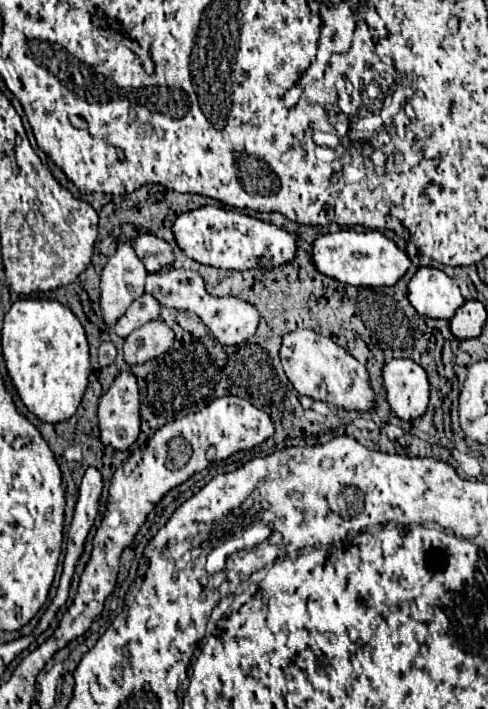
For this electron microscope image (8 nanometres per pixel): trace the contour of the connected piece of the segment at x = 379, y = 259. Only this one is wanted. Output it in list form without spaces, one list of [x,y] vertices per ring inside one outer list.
[[[341,229],[337,233],[327,233],[315,239],[311,249],[311,261],[319,273],[337,279],[347,285],[365,285],[365,287],[383,287],[395,285],[399,277],[405,275],[411,261],[405,251],[397,249],[393,241],[389,241],[379,231],[355,233],[349,229]]]

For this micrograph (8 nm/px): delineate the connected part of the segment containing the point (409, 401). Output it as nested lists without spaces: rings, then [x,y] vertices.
[[[393,359],[383,367],[383,387],[391,413],[403,421],[421,417],[429,403],[429,381],[421,365],[411,359]]]

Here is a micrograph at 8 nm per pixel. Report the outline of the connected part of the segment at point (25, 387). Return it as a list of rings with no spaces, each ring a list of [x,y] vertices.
[[[19,299],[3,319],[3,357],[9,377],[25,407],[45,423],[61,423],[75,415],[87,389],[89,345],[83,325],[59,301]]]

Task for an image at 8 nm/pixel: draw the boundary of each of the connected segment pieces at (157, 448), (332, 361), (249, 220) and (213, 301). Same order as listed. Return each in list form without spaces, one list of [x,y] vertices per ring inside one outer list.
[[[225,395],[221,399],[215,399],[209,403],[205,409],[185,415],[181,419],[175,419],[167,423],[163,429],[159,429],[149,441],[147,447],[143,449],[143,459],[135,467],[121,465],[109,485],[109,501],[107,501],[107,511],[101,521],[101,527],[97,529],[97,535],[93,539],[93,551],[91,559],[85,565],[85,571],[81,575],[81,583],[77,589],[75,603],[67,609],[63,619],[59,621],[57,631],[49,641],[45,641],[43,647],[47,647],[47,655],[63,649],[69,641],[81,637],[85,631],[89,631],[91,623],[99,619],[103,613],[103,603],[105,597],[113,591],[117,571],[119,571],[119,557],[127,545],[131,545],[135,533],[143,525],[145,517],[153,507],[161,501],[161,497],[187,481],[193,473],[205,469],[211,461],[207,457],[207,451],[213,447],[215,449],[215,459],[225,459],[241,449],[251,449],[265,439],[273,435],[273,423],[269,415],[257,407],[253,407],[249,401],[235,397],[235,395]]]
[[[297,329],[289,335],[283,335],[279,357],[287,379],[301,395],[349,411],[369,411],[373,407],[373,391],[369,387],[369,375],[365,367],[343,347],[335,345],[331,339],[315,333],[313,329]]]
[[[197,207],[181,213],[171,227],[179,249],[193,261],[219,269],[255,269],[275,267],[295,257],[295,237],[271,223],[263,223],[255,217],[247,217],[239,211],[221,207]]]
[[[235,297],[197,299],[197,315],[221,345],[243,345],[259,323],[257,309]]]

